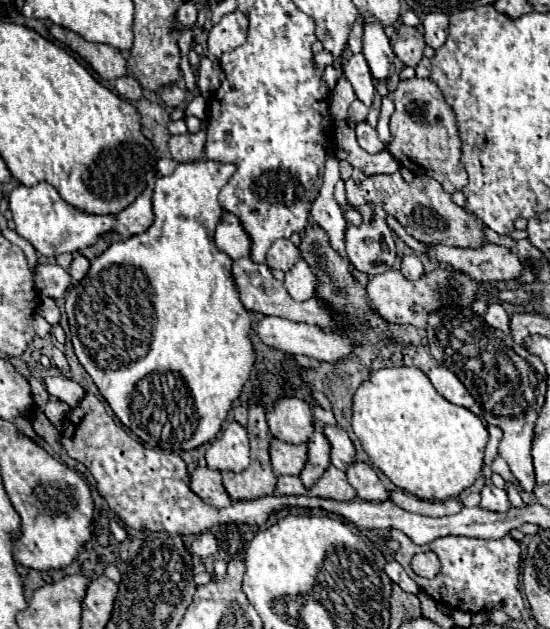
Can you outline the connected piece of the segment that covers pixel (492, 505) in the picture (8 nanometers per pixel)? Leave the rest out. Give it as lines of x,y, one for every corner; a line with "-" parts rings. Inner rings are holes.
486,485
486,487
482,489
480,507
482,507
482,509
488,509
488,511
500,511
500,513
504,513
504,511
510,509
508,495
506,495
502,489
494,487
494,485

